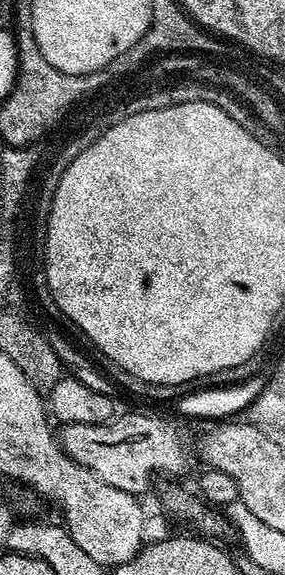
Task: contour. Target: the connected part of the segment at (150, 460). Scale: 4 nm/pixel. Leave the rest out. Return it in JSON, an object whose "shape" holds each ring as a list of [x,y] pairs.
{"shape":[[[124,415],[107,423],[78,425],[65,423],[59,428],[60,448],[86,469],[94,472],[106,485],[140,497],[155,475],[180,475],[188,463],[184,439],[172,423],[152,415]]]}

